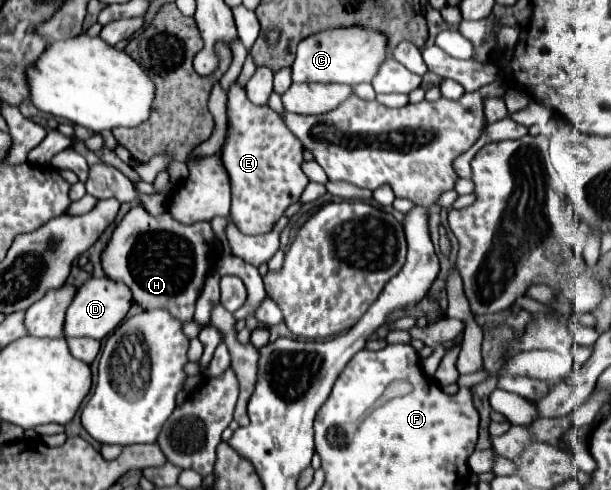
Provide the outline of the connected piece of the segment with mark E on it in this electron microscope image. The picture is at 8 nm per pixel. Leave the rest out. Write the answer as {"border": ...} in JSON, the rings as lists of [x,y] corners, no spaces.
{"border":[[[232,84],[228,92],[226,110],[230,118],[230,134],[222,148],[222,162],[232,186],[230,220],[242,234],[266,234],[284,210],[298,202],[308,184],[308,178],[300,168],[304,148],[284,120],[280,120],[280,114],[268,106],[254,106],[238,84]]]}

